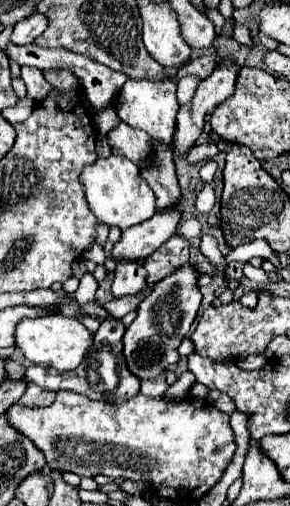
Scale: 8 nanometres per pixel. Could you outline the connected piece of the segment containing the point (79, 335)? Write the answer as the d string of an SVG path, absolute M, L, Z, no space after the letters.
M62 315L22 319L22 321L18 321L18 329L16 329L16 347L22 349L24 357L30 363L54 367L58 371L76 369L82 363L90 343L92 343L90 331L80 321L70 319L70 317L62 317Z

